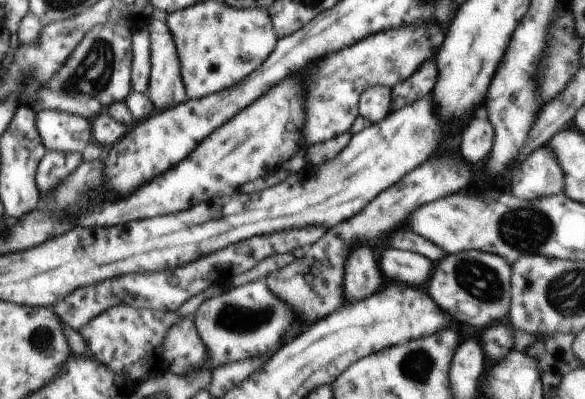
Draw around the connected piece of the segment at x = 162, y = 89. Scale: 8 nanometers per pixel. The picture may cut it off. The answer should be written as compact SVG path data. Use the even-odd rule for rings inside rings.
M151 19L148 21L148 30L150 33L151 50L151 71L150 83L145 94L153 101L157 109L169 109L187 101L187 92L183 82L183 74L180 59L173 41L170 29L166 22Z

